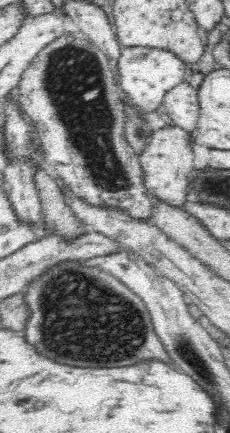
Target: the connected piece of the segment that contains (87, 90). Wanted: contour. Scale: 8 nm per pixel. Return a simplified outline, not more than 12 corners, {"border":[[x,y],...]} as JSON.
{"border":[[64,33],[22,74],[45,162],[149,220],[109,58]]}

